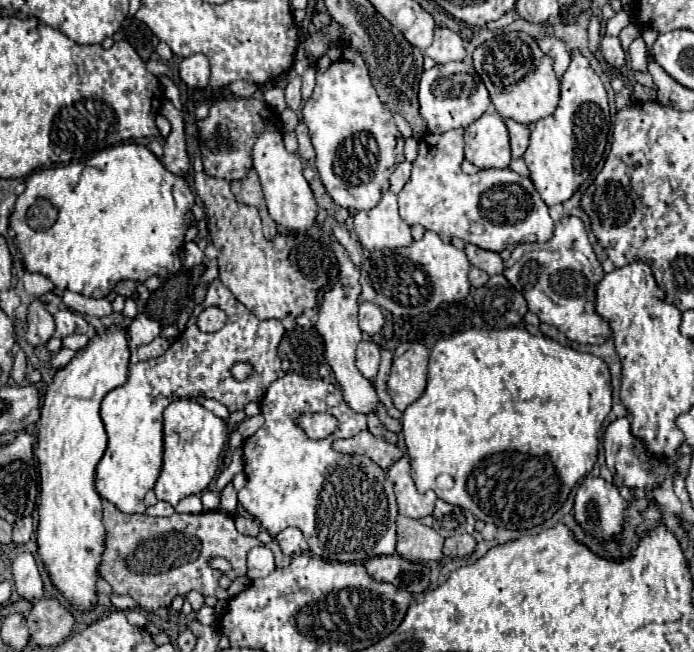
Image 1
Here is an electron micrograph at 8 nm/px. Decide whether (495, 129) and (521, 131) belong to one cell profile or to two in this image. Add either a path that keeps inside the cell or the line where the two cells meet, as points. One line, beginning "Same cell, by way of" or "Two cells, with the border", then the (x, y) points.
Two cells, with the border (503, 118), (503, 121), (507, 126), (508, 136), (510, 139), (512, 158)

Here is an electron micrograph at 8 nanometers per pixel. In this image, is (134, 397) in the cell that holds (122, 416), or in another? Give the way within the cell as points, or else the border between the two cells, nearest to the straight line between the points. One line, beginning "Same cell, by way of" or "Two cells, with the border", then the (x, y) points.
Same cell, by way of (125, 416)

